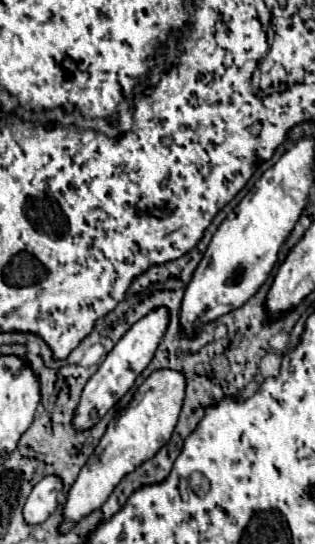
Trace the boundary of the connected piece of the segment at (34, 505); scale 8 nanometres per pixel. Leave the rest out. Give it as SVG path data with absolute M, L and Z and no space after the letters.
M55 476L43 478L33 492L29 494L25 506L23 506L23 518L25 524L41 524L47 520L47 516L57 508L57 500L61 494L61 480Z

